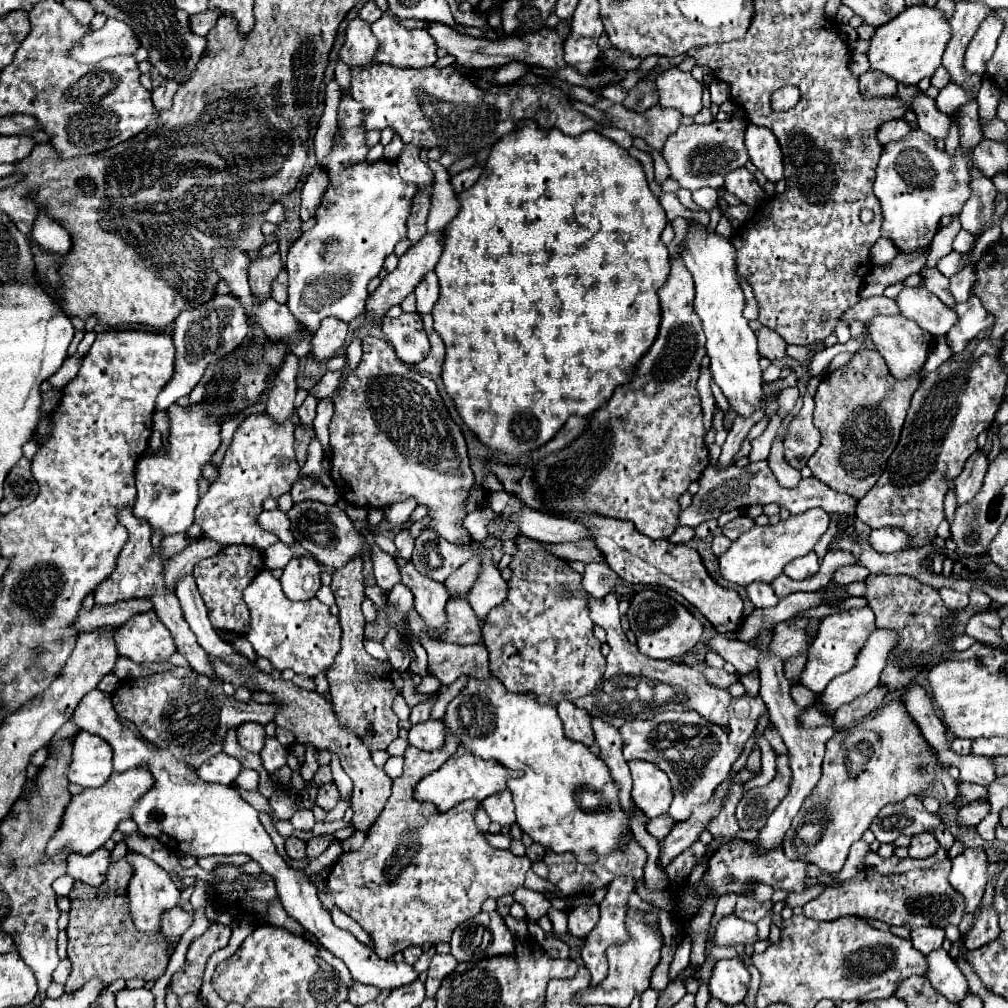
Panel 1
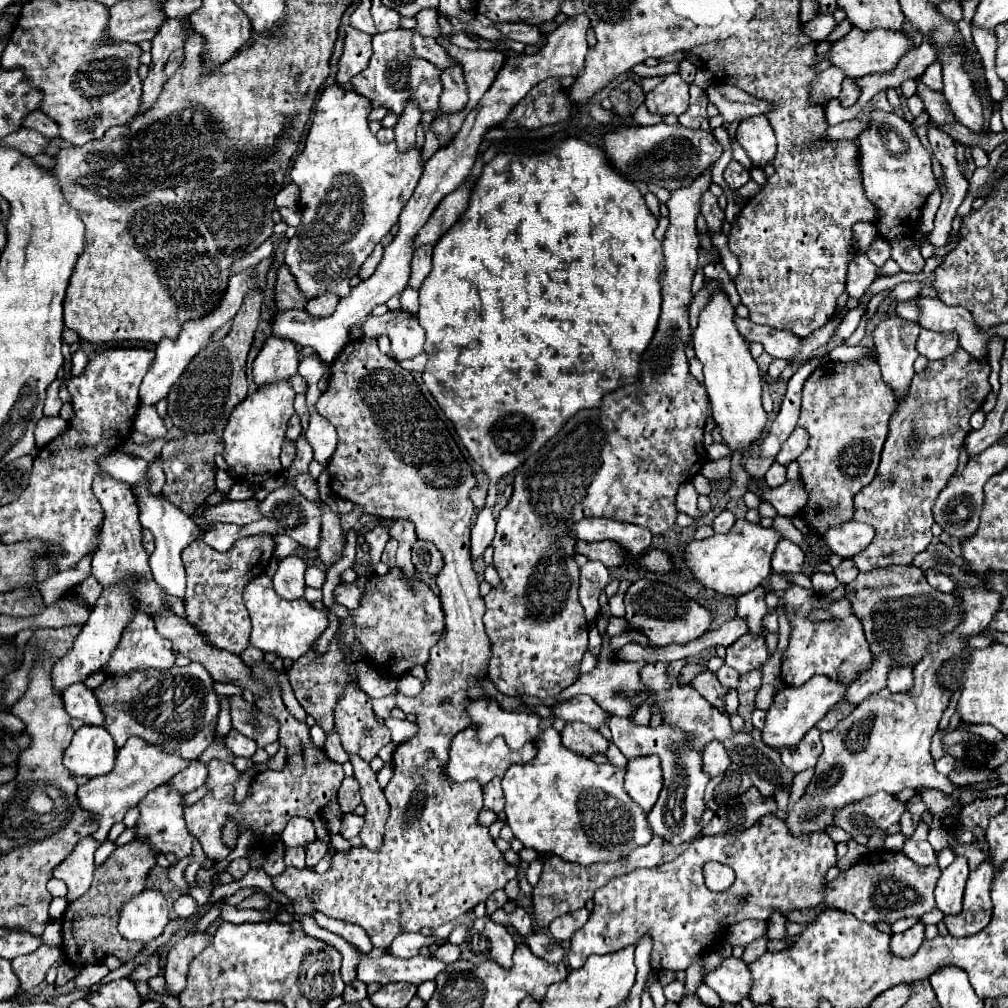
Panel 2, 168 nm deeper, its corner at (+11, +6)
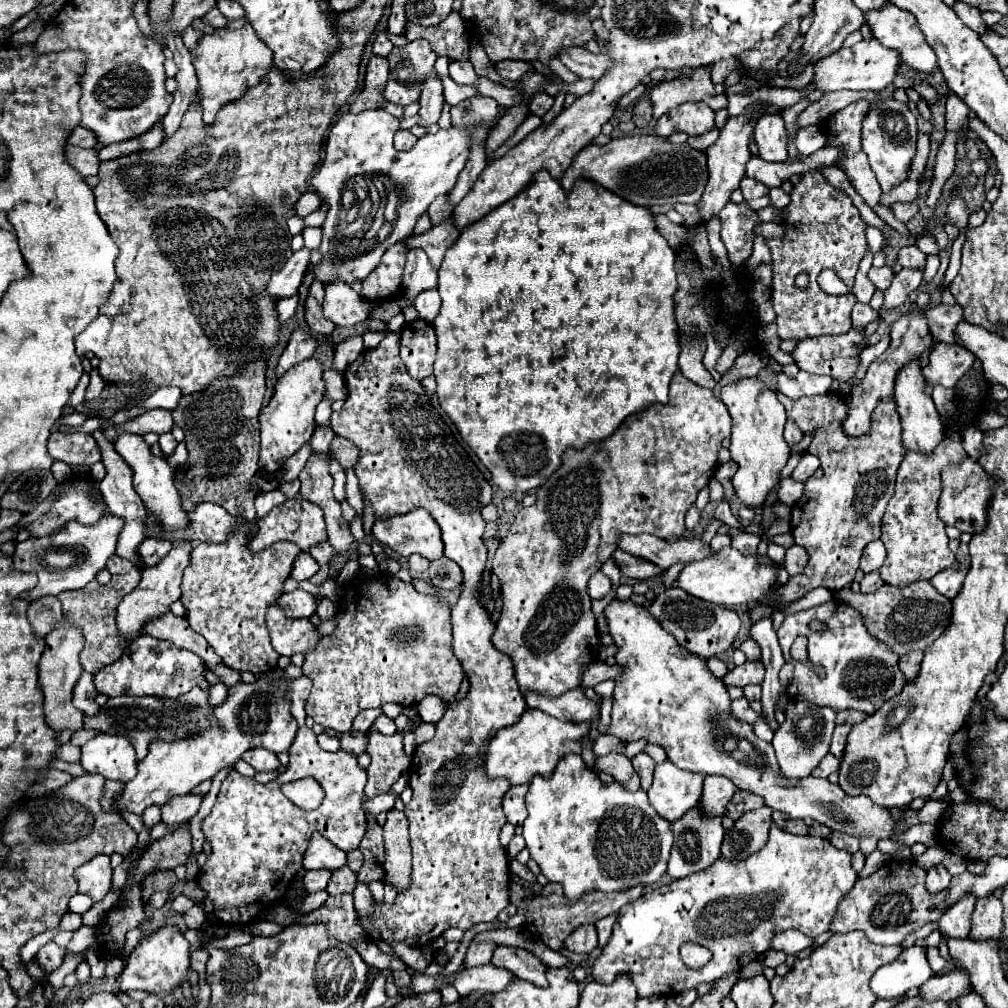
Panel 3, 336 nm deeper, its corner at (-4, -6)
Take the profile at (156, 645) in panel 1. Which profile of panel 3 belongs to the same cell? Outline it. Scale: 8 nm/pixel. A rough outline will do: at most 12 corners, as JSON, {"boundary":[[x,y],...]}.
{"boundary":[[139,636],[95,674],[115,696],[179,698],[211,684],[205,662]]}

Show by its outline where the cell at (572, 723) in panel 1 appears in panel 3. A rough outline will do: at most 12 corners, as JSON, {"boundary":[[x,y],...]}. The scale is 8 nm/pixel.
{"boundary":[[611,752],[597,758],[595,770],[607,772],[625,790],[639,790],[631,760]]}

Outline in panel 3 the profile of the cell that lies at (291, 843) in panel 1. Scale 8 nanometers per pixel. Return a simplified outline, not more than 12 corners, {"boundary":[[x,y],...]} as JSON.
{"boundary":[[309,870],[305,874],[305,890],[325,890],[331,878],[327,870]]}

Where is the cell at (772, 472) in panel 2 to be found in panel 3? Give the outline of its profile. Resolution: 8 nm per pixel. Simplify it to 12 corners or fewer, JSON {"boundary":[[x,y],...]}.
{"boundary":[[783,478],[777,498],[793,506],[803,494],[803,484]]}

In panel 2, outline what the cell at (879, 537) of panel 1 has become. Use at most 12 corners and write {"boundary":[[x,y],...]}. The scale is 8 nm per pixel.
{"boundary":[[848,520],[822,538],[834,554],[852,558],[876,532],[866,522]]}

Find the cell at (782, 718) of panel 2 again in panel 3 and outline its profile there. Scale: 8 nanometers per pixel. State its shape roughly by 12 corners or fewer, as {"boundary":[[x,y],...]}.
{"boundary":[[791,702],[773,738],[783,778],[825,758],[835,712]]}

